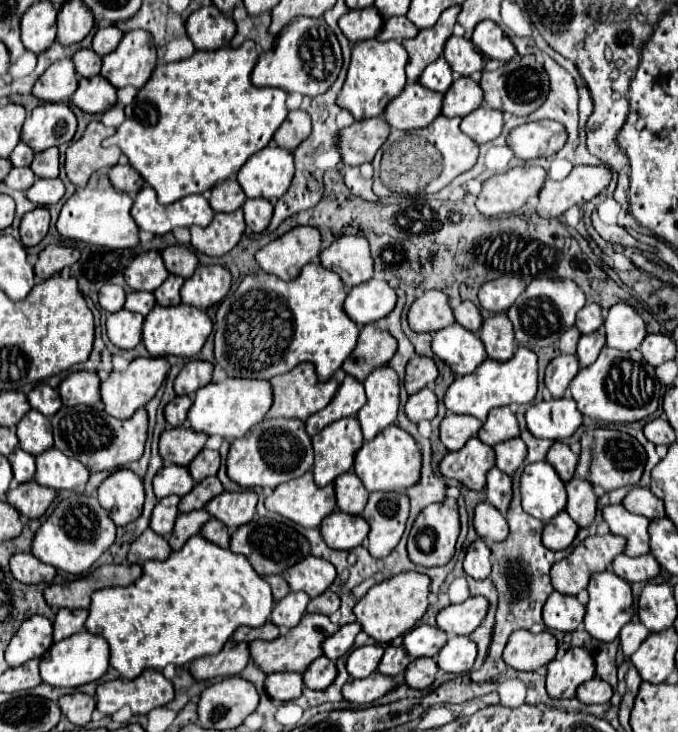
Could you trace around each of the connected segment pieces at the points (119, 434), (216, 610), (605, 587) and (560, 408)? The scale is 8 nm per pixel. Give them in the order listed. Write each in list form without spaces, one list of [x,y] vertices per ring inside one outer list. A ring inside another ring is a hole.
[[[102,403],[94,407],[76,405],[76,407],[62,407],[52,417],[54,427],[54,447],[62,453],[82,461],[90,471],[114,471],[130,461],[138,461],[144,451],[146,431],[148,431],[148,413],[146,409],[138,409],[130,419],[120,421],[106,415]]]
[[[194,535],[182,549],[172,551],[166,561],[146,561],[142,565],[142,575],[128,587],[96,591],[92,595],[86,629],[108,641],[110,665],[124,679],[136,679],[144,669],[162,671],[170,663],[184,667],[198,657],[218,653],[240,625],[262,627],[270,617],[272,605],[274,599],[270,585],[252,569],[246,557],[222,549],[206,541],[202,535]]]
[[[600,571],[590,577],[588,583],[588,603],[586,603],[586,615],[584,615],[584,627],[586,631],[604,643],[610,643],[618,637],[620,629],[632,619],[634,607],[632,607],[632,589],[628,581],[620,579],[614,571]]]
[[[572,397],[550,399],[536,403],[526,411],[526,425],[538,439],[562,441],[582,425],[582,413],[578,413]]]

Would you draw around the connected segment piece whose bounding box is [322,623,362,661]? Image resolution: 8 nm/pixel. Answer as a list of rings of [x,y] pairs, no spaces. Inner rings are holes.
[[[348,623],[348,625],[342,625],[334,635],[326,637],[326,641],[322,643],[322,653],[330,659],[330,661],[336,661],[338,657],[342,657],[344,653],[348,653],[354,645],[354,637],[358,635],[362,627],[358,623]]]

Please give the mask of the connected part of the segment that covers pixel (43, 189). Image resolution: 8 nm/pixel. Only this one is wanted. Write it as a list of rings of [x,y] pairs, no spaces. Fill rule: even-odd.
[[[36,179],[36,183],[26,191],[26,197],[40,207],[58,203],[64,197],[64,183],[56,179]]]

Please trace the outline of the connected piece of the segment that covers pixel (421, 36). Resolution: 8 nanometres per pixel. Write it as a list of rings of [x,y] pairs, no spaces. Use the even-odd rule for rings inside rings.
[[[450,7],[442,13],[442,17],[434,27],[420,29],[416,37],[402,41],[404,49],[408,51],[408,65],[406,65],[408,81],[416,81],[422,75],[422,71],[442,55],[444,43],[452,35],[452,27],[456,23],[458,13],[460,7]]]

